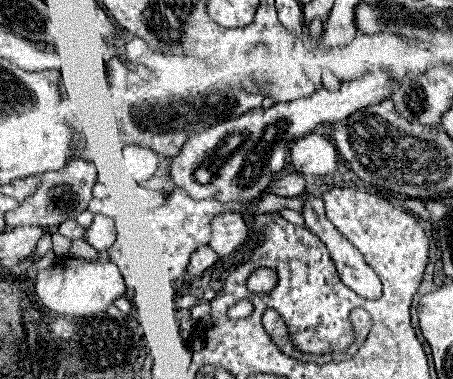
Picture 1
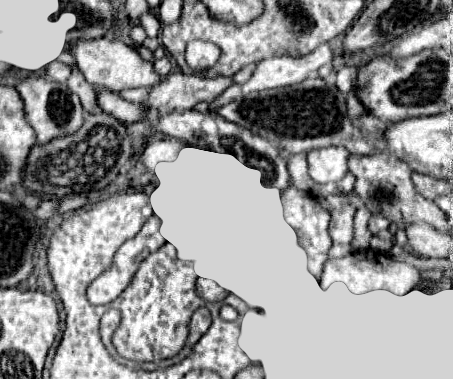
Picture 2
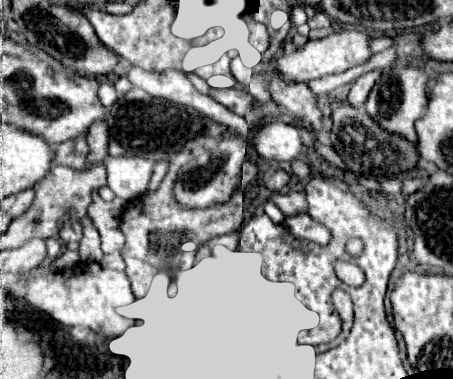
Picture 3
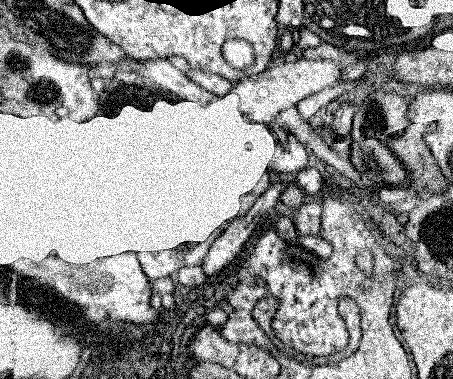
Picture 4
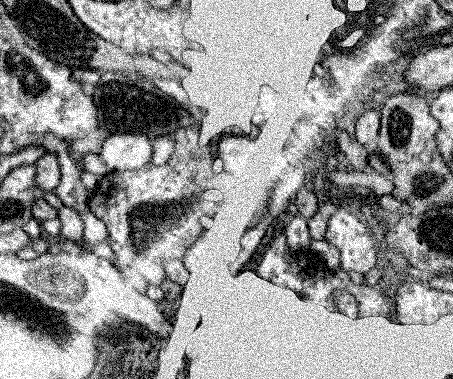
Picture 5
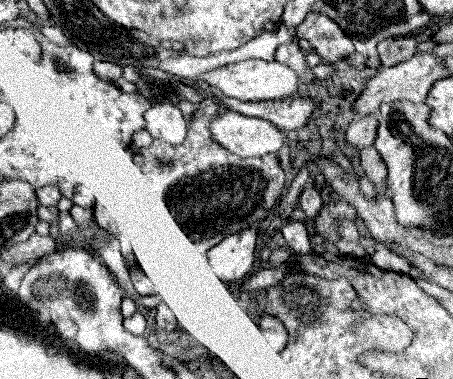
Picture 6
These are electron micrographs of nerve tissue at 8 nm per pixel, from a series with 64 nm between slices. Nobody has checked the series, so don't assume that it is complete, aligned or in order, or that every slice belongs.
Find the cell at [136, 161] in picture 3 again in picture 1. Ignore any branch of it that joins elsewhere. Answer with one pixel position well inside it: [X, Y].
[139, 163]

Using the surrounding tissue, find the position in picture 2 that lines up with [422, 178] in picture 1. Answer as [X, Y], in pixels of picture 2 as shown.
[51, 184]

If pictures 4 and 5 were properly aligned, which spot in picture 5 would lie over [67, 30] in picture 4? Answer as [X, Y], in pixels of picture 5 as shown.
[59, 31]

